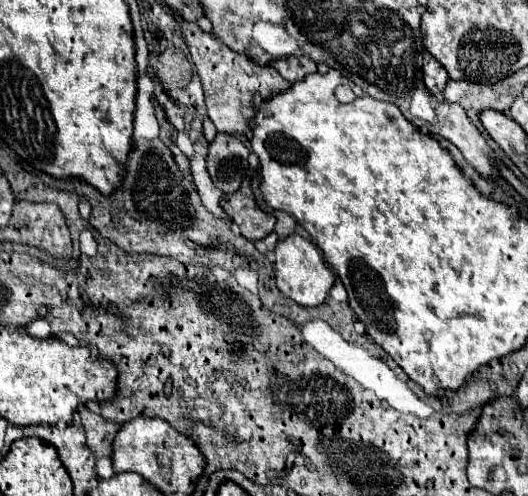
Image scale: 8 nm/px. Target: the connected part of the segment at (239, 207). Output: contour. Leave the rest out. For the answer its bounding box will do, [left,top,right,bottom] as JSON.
[221,180,275,240]

